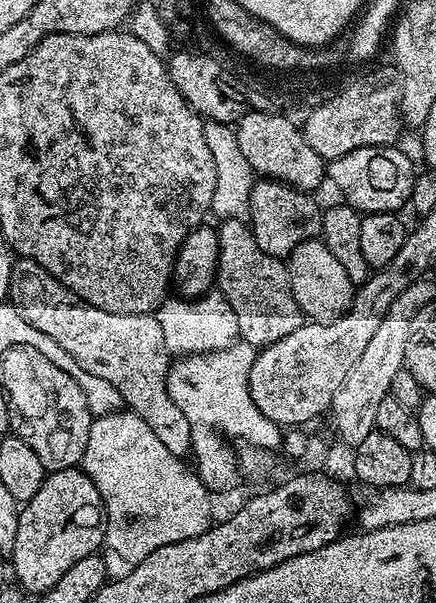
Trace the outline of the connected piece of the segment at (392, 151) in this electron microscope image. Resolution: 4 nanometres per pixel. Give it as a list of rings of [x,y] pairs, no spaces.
[[[398,145],[357,148],[340,158],[335,158],[326,167],[326,177],[343,193],[342,201],[363,214],[399,212],[411,200],[415,183],[416,167],[411,167],[407,154],[398,150]]]

